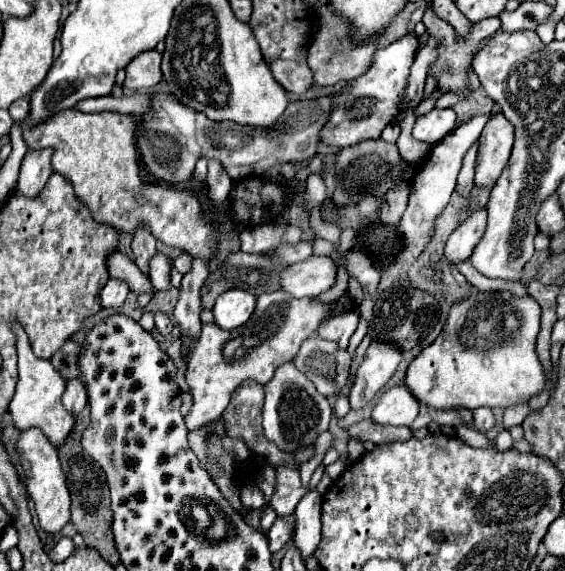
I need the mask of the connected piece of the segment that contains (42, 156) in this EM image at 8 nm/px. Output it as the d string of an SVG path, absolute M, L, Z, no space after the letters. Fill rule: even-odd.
M38 149L38 151L28 151L24 155L22 161L22 169L20 169L20 179L16 189L26 195L26 197L36 197L40 193L40 189L46 185L48 177L52 175L52 159L54 151L48 149Z

